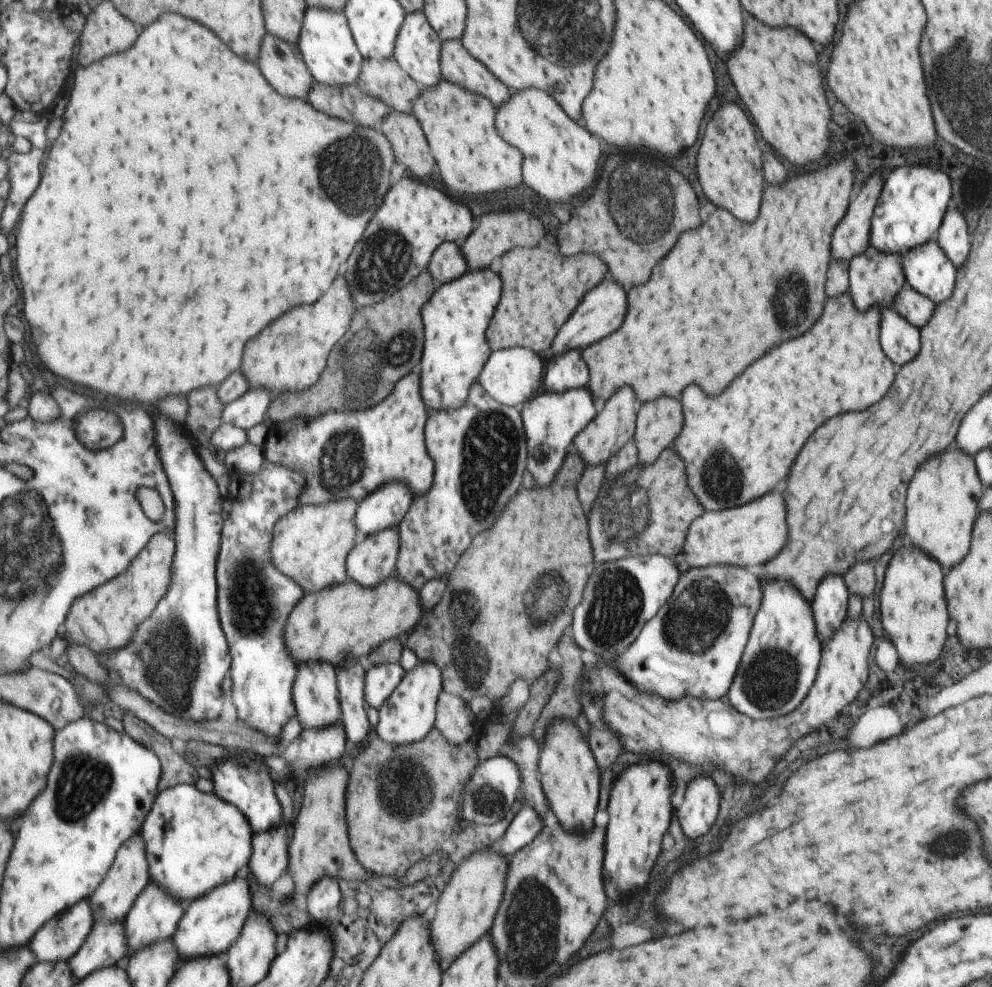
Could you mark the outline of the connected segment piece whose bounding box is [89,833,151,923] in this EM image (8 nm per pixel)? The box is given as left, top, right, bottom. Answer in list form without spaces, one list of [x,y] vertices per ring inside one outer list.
[[[142,834],[132,836],[120,851],[117,852],[115,862],[100,887],[89,897],[97,922],[123,922],[128,918],[129,911],[145,888],[151,882],[149,860],[147,860],[147,844]]]

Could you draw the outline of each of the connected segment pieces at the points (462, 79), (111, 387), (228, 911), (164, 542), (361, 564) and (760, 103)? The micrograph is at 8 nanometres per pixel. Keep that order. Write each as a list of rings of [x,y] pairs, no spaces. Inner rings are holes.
[[[459,39],[445,40],[441,44],[440,63],[445,82],[463,86],[473,94],[481,94],[495,109],[509,98],[507,86],[497,80],[477,58],[473,58]]]
[[[181,14],[161,16],[157,24],[141,29],[140,38],[129,50],[105,56],[91,66],[76,66],[74,75],[63,132],[50,148],[39,188],[27,202],[15,232],[16,270],[25,298],[23,314],[31,324],[37,352],[53,374],[125,402],[157,406],[169,396],[190,396],[199,388],[218,387],[241,368],[243,348],[251,338],[295,306],[315,304],[331,288],[341,264],[375,214],[377,202],[381,204],[383,194],[393,186],[397,162],[391,144],[373,128],[329,118],[305,100],[281,96],[257,64],[239,58],[209,28]]]
[[[244,874],[235,876],[231,882],[213,888],[205,896],[187,905],[185,916],[181,919],[180,926],[173,941],[177,944],[181,963],[183,960],[195,960],[201,956],[217,954],[224,957],[227,950],[239,940],[248,917],[253,912],[251,903],[251,892]]]
[[[165,532],[156,534],[127,571],[73,602],[64,627],[67,641],[85,644],[98,656],[129,646],[137,628],[153,616],[157,604],[167,595],[173,580],[175,556],[176,539]]]
[[[391,526],[375,534],[358,538],[355,546],[348,552],[345,563],[347,579],[357,582],[363,588],[371,588],[389,579],[389,576],[395,577],[399,550],[398,526]]]
[[[747,16],[745,20],[745,44],[741,44],[741,52],[737,56],[727,58],[727,70],[729,78],[737,90],[737,96],[741,98],[741,104],[753,116],[753,124],[757,124],[757,132],[761,132],[761,138],[773,146],[773,150],[785,158],[789,164],[803,168],[807,164],[813,164],[821,160],[821,156],[829,148],[829,106],[825,102],[821,74],[819,74],[819,62],[813,44],[799,34],[793,28],[767,28]]]

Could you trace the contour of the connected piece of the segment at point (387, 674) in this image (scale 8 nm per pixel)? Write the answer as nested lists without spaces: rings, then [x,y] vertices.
[[[399,662],[368,666],[365,672],[365,702],[377,710],[396,690],[403,676]]]

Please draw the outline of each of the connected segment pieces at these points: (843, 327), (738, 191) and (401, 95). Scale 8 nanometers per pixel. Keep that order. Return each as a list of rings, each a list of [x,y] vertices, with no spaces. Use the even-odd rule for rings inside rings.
[[[843,292],[839,296],[833,296],[829,300],[829,304],[825,304],[825,316],[821,316],[821,320],[817,320],[817,324],[809,332],[805,332],[799,338],[783,342],[781,348],[773,348],[773,352],[769,352],[769,356],[761,356],[761,360],[757,360],[757,364],[753,364],[753,368],[749,368],[749,372],[743,372],[741,376],[737,376],[737,380],[733,380],[733,388],[729,388],[729,392],[721,392],[721,396],[707,398],[707,396],[701,394],[701,390],[695,384],[685,388],[685,396],[681,396],[683,422],[680,434],[676,436],[676,440],[671,447],[677,452],[677,456],[681,456],[681,460],[685,460],[684,466],[689,468],[689,488],[693,488],[693,496],[696,496],[705,511],[735,508],[735,506],[747,504],[747,502],[767,494],[769,490],[775,488],[777,482],[781,482],[787,476],[795,454],[799,452],[803,442],[811,436],[811,432],[817,426],[821,426],[831,416],[837,416],[841,412],[851,412],[851,410],[861,412],[863,408],[869,408],[871,404],[881,400],[881,396],[887,392],[889,384],[893,382],[893,366],[883,356],[883,352],[879,350],[880,322],[879,307],[873,306],[872,308],[867,308],[865,312],[859,312],[848,292]]]
[[[727,102],[723,104],[711,120],[705,124],[705,134],[697,152],[697,176],[707,200],[741,222],[753,222],[757,218],[759,196],[763,190],[761,172],[761,152],[757,150],[757,140],[753,126],[739,106]]]
[[[393,56],[361,60],[357,86],[397,112],[411,112],[411,100],[421,94],[421,86],[397,64]]]

